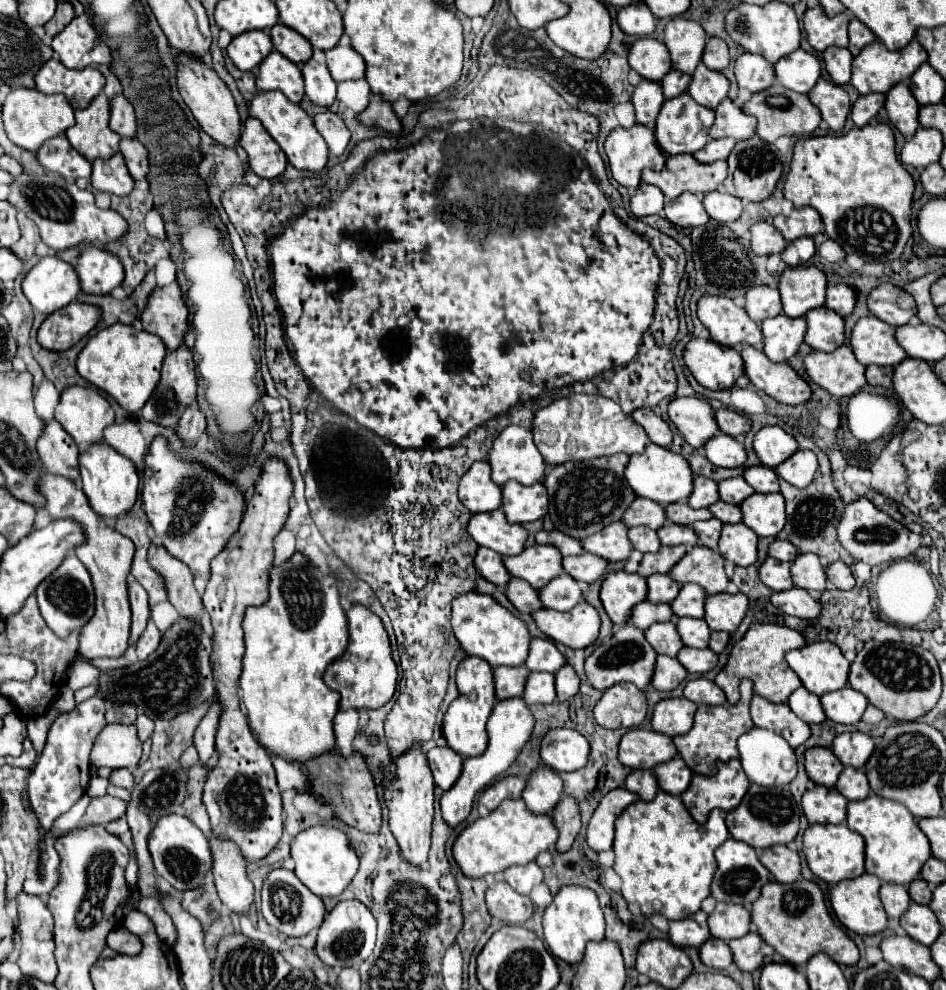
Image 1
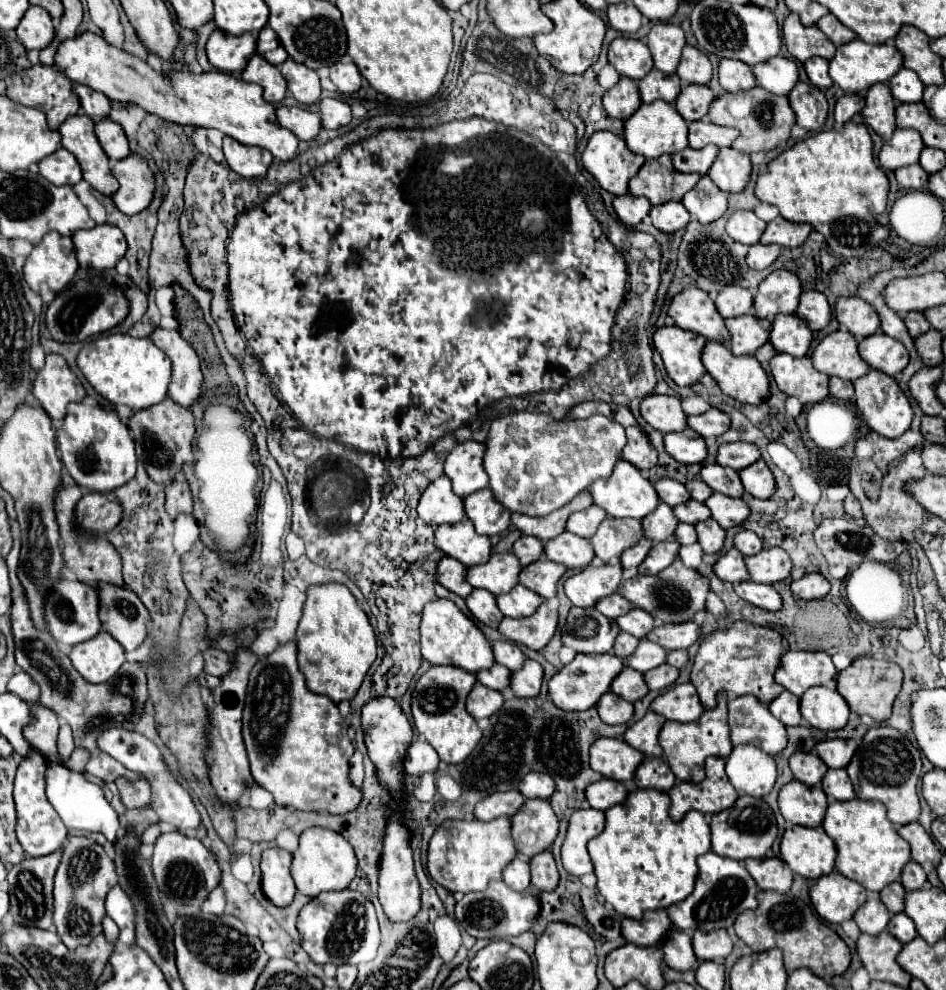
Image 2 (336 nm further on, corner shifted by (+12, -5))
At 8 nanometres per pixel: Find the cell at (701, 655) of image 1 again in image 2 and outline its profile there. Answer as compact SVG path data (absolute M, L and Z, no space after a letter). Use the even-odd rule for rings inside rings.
M662 664L644 674L644 682L646 682L648 690L666 690L668 686L672 686L676 682L676 678L678 678L678 670L670 664Z

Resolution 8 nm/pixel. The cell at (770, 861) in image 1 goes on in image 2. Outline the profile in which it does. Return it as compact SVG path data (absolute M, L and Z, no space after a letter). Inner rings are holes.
M750 858L746 860L746 870L762 890L784 894L792 886L792 870L780 858Z

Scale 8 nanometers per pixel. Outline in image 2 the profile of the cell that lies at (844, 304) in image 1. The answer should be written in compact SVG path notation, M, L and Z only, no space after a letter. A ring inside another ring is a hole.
M806 290L800 296L796 316L802 318L810 326L810 330L822 330L830 322L832 312L830 312L828 300L826 300L826 296L822 292Z

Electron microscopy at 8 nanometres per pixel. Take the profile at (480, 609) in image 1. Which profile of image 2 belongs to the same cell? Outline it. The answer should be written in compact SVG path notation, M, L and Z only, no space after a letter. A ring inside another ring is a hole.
M432 600L424 606L420 622L420 648L422 658L430 664L454 664L468 672L478 672L494 664L492 646L480 628L466 618L452 600Z

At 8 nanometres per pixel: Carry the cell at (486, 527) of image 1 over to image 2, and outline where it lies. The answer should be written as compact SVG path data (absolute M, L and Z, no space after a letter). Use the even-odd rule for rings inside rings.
M466 518L456 524L442 524L436 528L434 544L446 556L456 558L466 568L488 562L492 554L492 544L488 536L474 532L472 522Z

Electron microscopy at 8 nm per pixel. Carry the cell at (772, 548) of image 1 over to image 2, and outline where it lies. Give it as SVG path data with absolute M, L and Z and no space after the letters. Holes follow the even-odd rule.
M740 528L740 530L736 532L736 536L734 536L734 546L736 546L742 554L752 556L752 554L758 554L758 550L762 550L762 540L760 540L754 532L750 532L750 530L746 530L746 528Z

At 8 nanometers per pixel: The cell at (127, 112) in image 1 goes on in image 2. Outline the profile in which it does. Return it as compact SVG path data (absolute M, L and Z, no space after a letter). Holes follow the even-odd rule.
M72 84L74 86L74 92L78 94L80 98L80 106L86 110L86 114L94 120L100 120L100 118L106 118L110 114L110 100L92 90L92 88L84 88L84 86L78 86L78 84Z

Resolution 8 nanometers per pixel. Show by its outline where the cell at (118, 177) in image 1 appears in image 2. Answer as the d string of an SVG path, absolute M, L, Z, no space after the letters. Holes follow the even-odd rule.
M130 154L112 164L112 174L120 182L118 194L112 196L116 208L124 214L138 214L154 198L154 172L146 158Z

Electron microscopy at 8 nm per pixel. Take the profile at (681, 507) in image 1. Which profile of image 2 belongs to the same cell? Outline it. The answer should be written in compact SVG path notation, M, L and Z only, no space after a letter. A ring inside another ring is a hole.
M660 502L658 508L642 520L642 530L644 530L644 536L648 540L662 542L674 534L676 524L678 524L678 520L674 518L672 508L666 506L664 502Z

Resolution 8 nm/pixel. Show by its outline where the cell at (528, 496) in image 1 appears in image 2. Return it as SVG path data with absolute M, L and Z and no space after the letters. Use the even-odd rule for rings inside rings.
M488 488L466 496L462 502L466 518L472 520L478 534L494 536L510 528L510 510L496 502Z

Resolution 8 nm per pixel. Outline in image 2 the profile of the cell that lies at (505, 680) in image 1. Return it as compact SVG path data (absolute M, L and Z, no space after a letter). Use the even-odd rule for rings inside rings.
M476 682L474 688L472 688L472 692L468 694L466 710L468 710L470 716L474 716L476 720L480 720L480 718L492 716L502 706L502 702L504 702L502 692L486 688L486 686L482 686L482 684Z

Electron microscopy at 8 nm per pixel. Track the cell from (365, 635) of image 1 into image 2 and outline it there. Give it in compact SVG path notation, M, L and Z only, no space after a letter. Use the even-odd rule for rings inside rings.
M332 582L332 584L314 584L306 590L306 604L304 612L296 630L296 648L298 648L298 664L306 678L306 686L314 694L324 694L332 702L352 700L358 692L368 668L376 660L376 636L374 628L368 622L368 616L364 610L358 608L356 598L350 594L350 590L344 584Z

